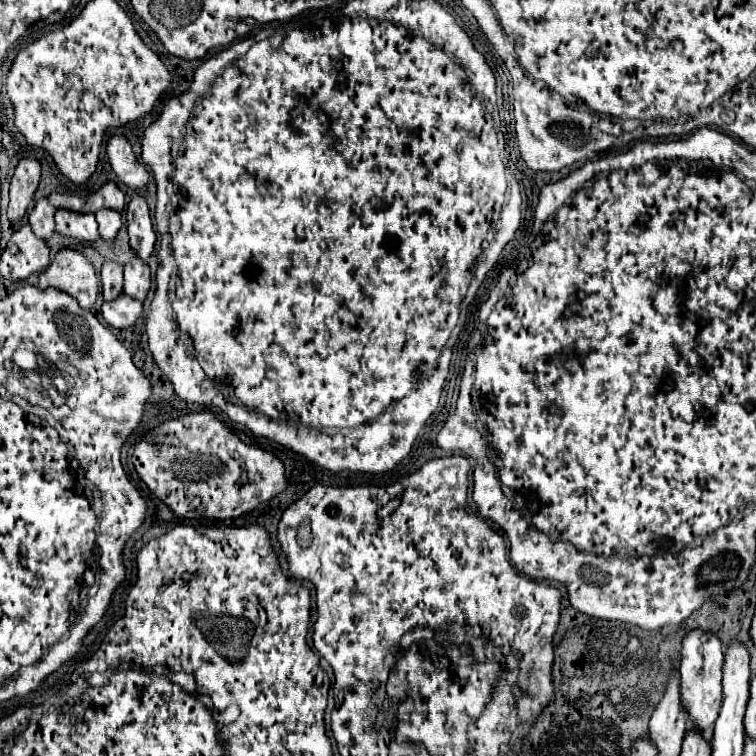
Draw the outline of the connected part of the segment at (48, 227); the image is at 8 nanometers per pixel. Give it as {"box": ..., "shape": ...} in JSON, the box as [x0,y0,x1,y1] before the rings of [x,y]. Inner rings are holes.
{"box":[28,197,54,239],"shape":[[[42,197],[36,201],[34,209],[30,211],[28,215],[28,223],[32,227],[32,231],[42,237],[42,239],[48,239],[52,233],[54,233],[54,207],[50,205],[48,197]]]}

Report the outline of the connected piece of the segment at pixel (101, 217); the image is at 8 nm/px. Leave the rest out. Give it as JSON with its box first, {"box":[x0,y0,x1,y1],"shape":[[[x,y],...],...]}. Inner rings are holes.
{"box":[96,209,122,239],"shape":[[[98,209],[96,211],[96,221],[98,221],[98,231],[102,239],[112,239],[116,237],[120,225],[122,225],[122,213],[116,209]]]}

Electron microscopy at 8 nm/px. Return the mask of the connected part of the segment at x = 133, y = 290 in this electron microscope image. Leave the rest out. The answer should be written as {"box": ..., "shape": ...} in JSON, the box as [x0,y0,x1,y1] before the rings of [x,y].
{"box":[124,257,150,301],"shape":[[[134,257],[124,265],[124,293],[144,301],[146,293],[150,289],[150,269],[146,263],[142,263],[140,257]]]}

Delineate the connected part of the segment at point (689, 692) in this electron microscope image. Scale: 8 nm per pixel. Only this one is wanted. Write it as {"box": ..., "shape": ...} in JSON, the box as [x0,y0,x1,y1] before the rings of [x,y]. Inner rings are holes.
{"box":[680,629,724,741],"shape":[[[692,629],[682,639],[680,675],[682,675],[684,707],[690,715],[690,725],[696,725],[708,741],[712,739],[714,723],[722,703],[722,659],[724,659],[724,649],[716,633],[704,629]]]}

